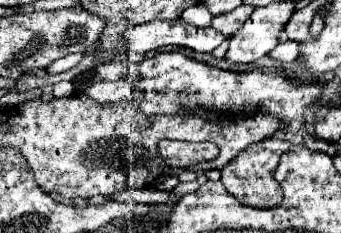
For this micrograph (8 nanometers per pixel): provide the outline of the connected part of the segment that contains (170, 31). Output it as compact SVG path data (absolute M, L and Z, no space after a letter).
M183 19L175 21L151 21L131 27L123 33L125 47L131 61L139 61L145 53L157 51L161 47L187 47L199 53L211 53L227 37L213 27L195 27Z

